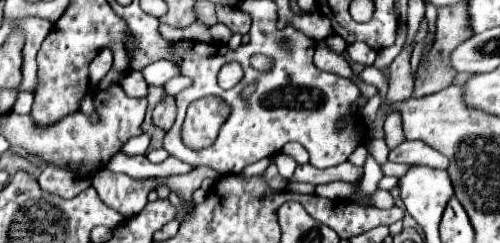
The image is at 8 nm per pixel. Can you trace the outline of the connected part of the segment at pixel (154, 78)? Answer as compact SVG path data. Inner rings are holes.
M158 60L158 62L142 68L142 74L144 74L146 82L150 82L150 86L158 86L158 84L166 84L170 78L180 76L180 70L170 60Z

